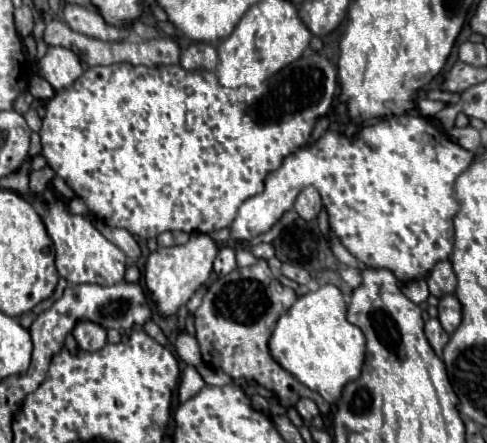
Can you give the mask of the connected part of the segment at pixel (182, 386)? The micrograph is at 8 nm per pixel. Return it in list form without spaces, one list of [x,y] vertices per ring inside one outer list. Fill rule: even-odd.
[[[187,366],[185,372],[181,374],[181,382],[179,382],[179,402],[189,400],[193,394],[197,394],[201,388],[205,386],[203,378],[199,376],[199,372],[193,366]]]

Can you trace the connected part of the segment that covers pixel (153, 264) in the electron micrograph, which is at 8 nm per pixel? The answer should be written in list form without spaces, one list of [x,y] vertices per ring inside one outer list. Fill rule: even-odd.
[[[193,234],[187,244],[171,246],[171,248],[157,248],[155,252],[149,254],[145,262],[145,286],[147,286],[149,298],[153,300],[159,316],[169,318],[181,306],[187,304],[187,300],[211,276],[215,256],[217,256],[217,244],[205,234]]]

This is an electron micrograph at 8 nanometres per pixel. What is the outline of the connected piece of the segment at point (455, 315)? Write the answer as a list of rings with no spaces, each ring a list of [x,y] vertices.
[[[447,294],[439,300],[438,320],[447,334],[453,334],[461,324],[461,304],[457,302],[455,294]]]

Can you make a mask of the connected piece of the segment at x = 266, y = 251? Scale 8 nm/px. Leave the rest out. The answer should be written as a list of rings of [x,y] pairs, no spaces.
[[[257,244],[251,248],[251,252],[255,258],[261,258],[261,260],[271,260],[275,256],[275,250],[271,244]]]

